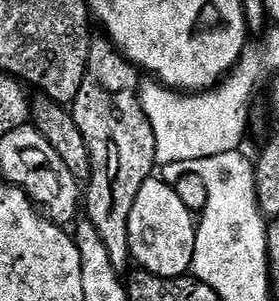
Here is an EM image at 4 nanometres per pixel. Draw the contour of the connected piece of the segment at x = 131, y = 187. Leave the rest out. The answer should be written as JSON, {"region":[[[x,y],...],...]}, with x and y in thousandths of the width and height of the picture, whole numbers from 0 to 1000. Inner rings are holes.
{"region":[[[394,130],[366,133],[330,133],[305,223],[305,262],[290,262],[290,302],[276,302],[262,385],[276,432],[301,452],[326,545],[326,591],[305,615],[305,721],[333,741],[333,754],[348,754],[362,807],[376,807],[376,834],[391,834],[391,864],[405,870],[412,897],[441,914],[459,904],[455,877],[470,880],[477,867],[462,814],[462,708],[477,691],[491,635],[502,635],[505,615],[559,571],[552,561],[563,561],[563,462],[498,339],[502,233],[416,163]]]}

